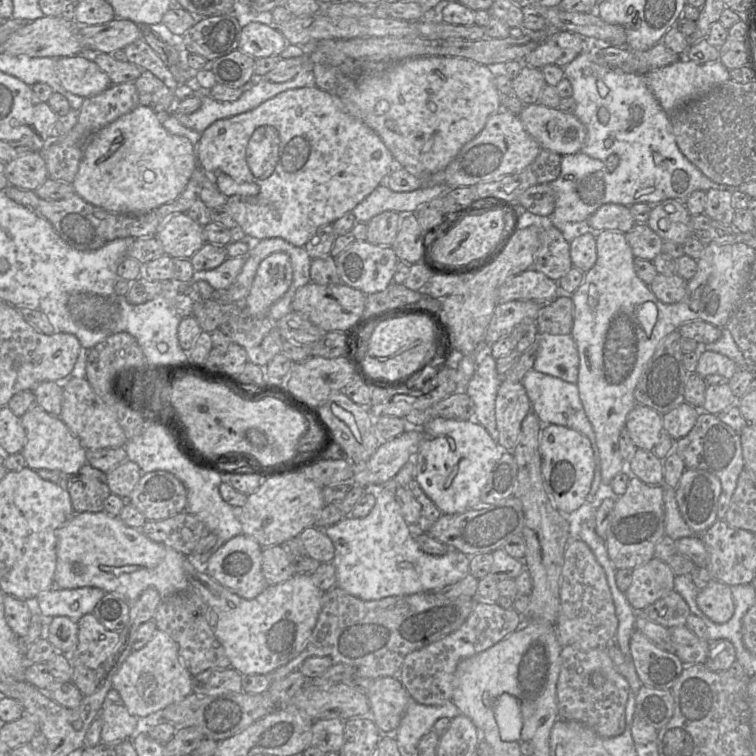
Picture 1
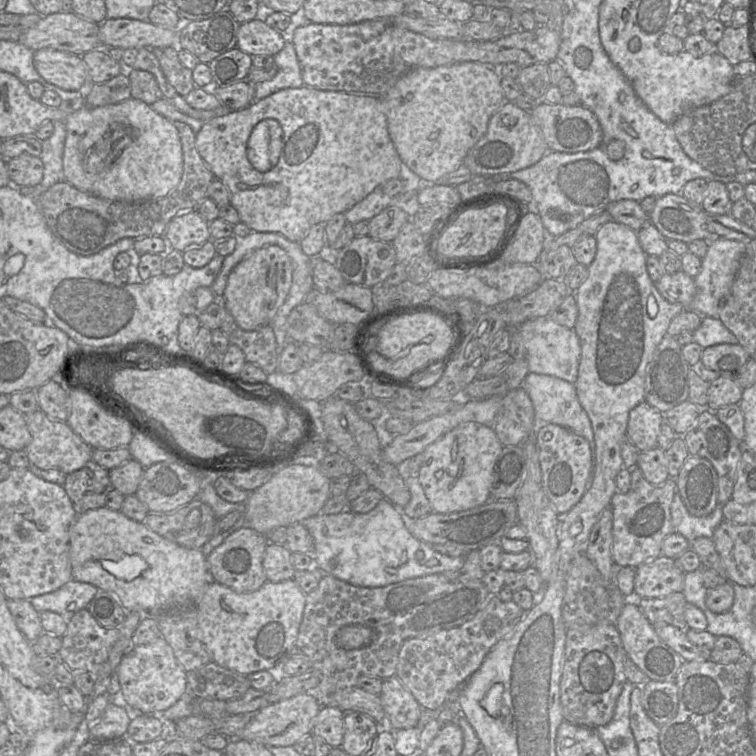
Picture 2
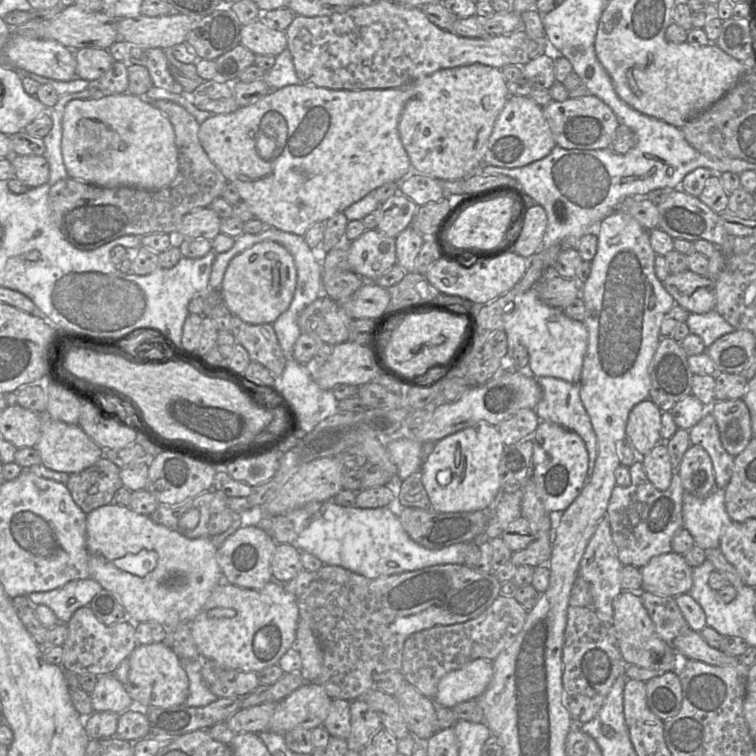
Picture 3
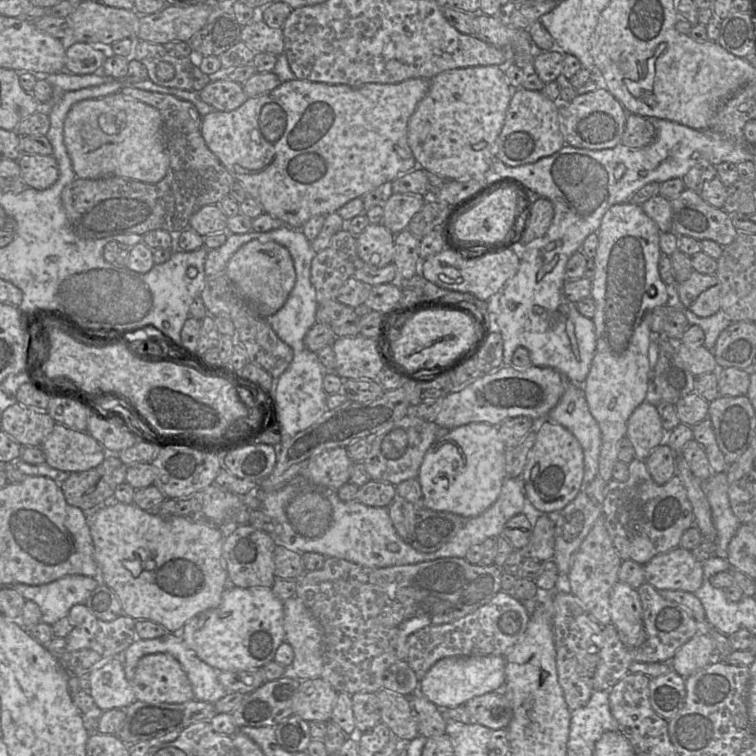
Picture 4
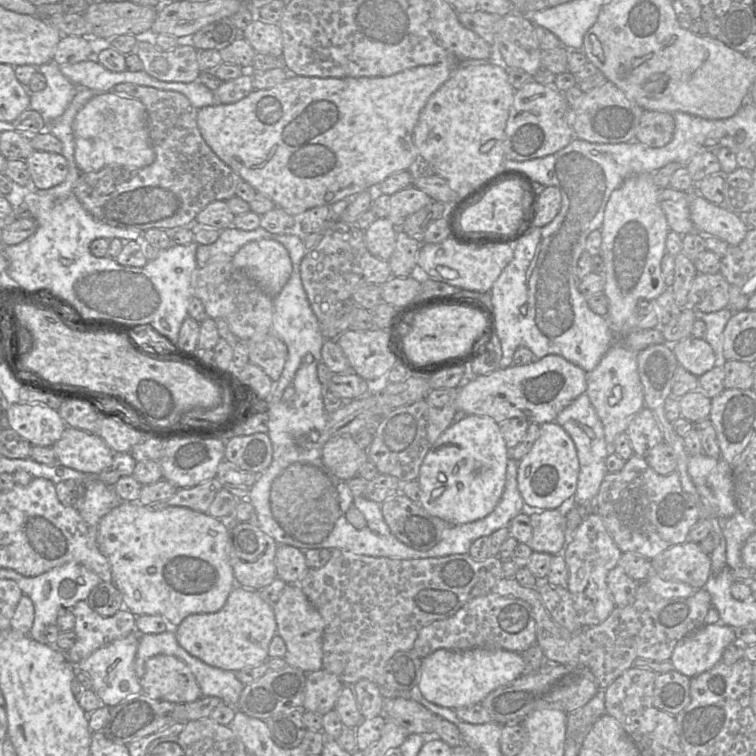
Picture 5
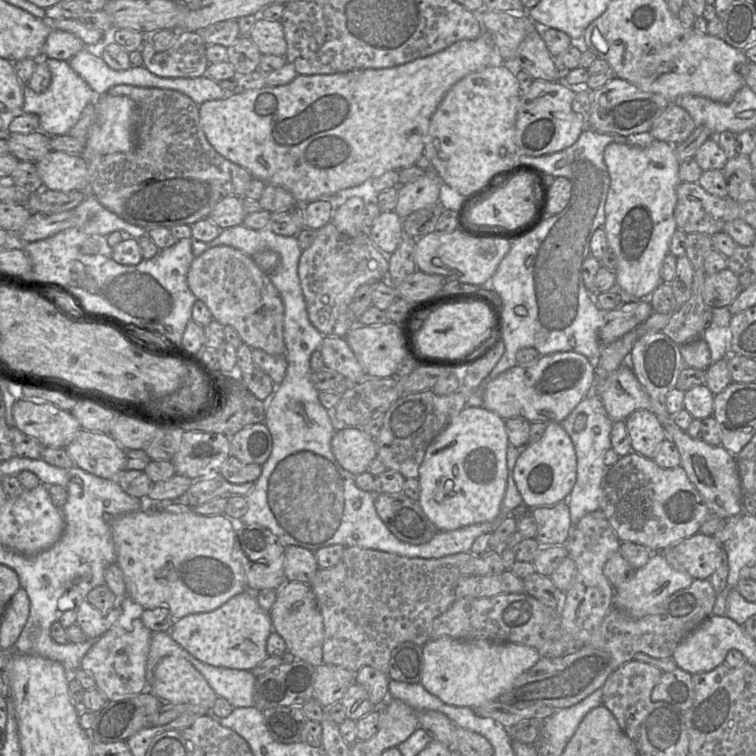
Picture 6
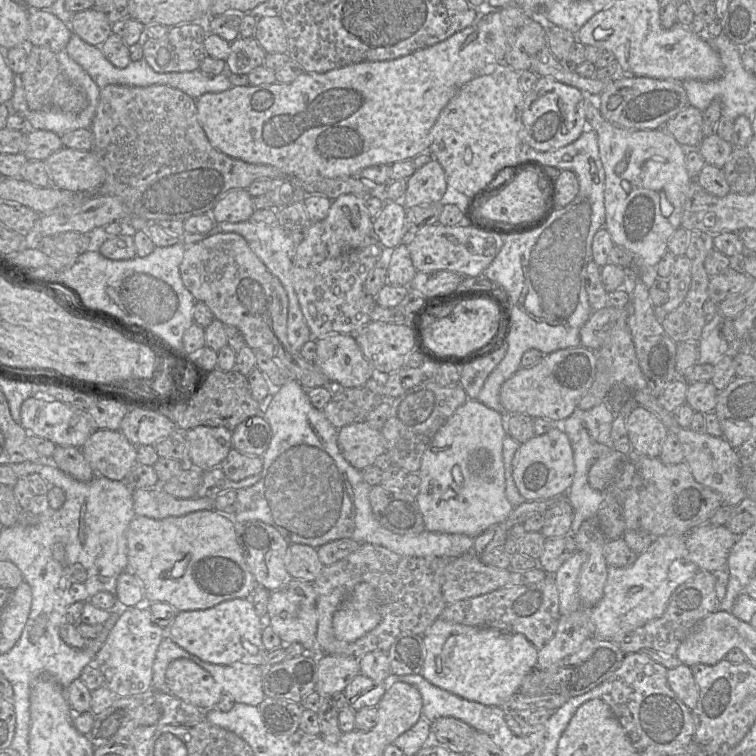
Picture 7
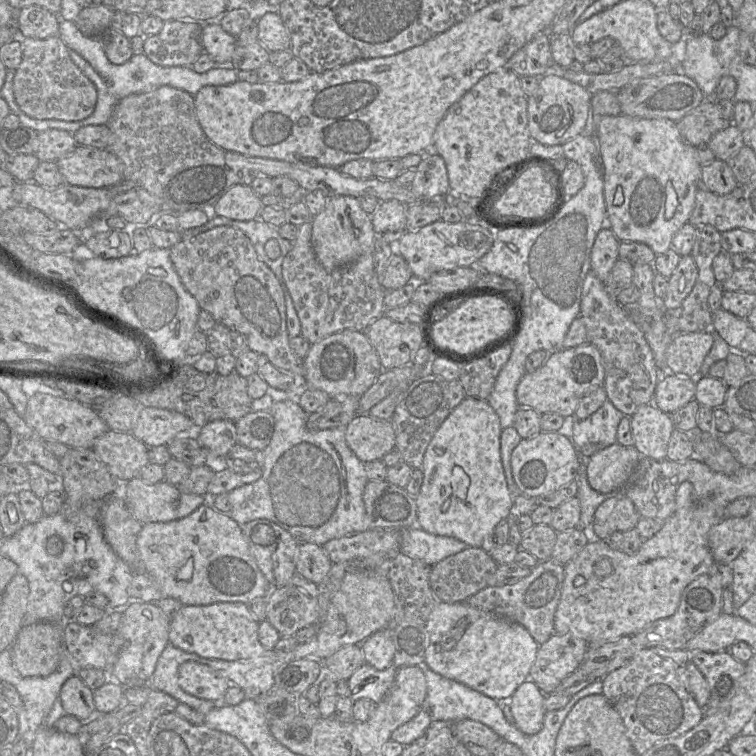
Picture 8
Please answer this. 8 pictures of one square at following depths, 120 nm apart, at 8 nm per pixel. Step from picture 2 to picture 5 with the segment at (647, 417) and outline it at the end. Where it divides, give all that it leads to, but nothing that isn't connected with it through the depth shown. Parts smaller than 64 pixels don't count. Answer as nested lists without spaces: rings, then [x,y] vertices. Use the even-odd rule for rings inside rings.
[[[647,407],[631,419],[626,434],[633,453],[641,458],[647,458],[656,445],[664,442],[657,420]]]

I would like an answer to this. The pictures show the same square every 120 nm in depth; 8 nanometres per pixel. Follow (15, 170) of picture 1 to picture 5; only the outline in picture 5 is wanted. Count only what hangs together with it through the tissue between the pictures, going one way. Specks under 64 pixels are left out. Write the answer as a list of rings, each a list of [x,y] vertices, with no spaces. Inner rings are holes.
[[[34,151],[25,162],[35,190],[53,188],[64,182],[68,174],[68,161],[58,153]]]

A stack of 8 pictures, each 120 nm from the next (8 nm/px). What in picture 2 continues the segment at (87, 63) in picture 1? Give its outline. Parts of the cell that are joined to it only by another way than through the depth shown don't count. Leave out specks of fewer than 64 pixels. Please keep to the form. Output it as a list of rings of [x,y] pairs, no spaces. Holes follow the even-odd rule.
[[[42,48],[34,51],[33,64],[47,82],[64,90],[86,90],[89,85],[88,68],[77,54]]]

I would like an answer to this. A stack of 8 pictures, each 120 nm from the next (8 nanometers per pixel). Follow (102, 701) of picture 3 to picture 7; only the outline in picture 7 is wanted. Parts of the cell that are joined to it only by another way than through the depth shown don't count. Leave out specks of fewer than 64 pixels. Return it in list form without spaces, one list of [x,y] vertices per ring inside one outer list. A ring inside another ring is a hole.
[[[122,607],[123,612],[110,631],[102,647],[97,652],[93,665],[105,677],[105,685],[119,697],[130,697],[138,694],[149,694],[152,688],[153,664],[161,641],[167,636],[167,629],[163,629],[152,622],[150,608]]]

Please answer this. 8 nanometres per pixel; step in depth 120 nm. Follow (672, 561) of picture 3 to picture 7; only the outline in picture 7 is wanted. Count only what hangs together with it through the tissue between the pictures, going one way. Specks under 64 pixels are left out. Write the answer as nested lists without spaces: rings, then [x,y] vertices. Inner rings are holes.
[[[707,522],[686,534],[685,544],[690,560],[699,570],[714,572],[728,562],[729,553],[739,537],[740,535],[734,534],[725,525],[715,526]]]

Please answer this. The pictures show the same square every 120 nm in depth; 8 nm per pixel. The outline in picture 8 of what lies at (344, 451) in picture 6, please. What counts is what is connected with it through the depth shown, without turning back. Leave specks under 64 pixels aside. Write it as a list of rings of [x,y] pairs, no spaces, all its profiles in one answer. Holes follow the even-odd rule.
[[[357,414],[345,428],[349,448],[363,463],[381,460],[395,449],[395,433],[390,420]]]

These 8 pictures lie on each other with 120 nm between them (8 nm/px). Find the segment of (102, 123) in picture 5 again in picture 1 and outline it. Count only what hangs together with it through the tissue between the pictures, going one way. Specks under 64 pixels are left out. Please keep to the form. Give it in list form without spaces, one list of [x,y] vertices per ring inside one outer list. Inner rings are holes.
[[[138,105],[94,135],[72,185],[77,195],[94,206],[140,216],[175,200],[197,166],[196,147],[190,140],[168,132],[157,113]]]

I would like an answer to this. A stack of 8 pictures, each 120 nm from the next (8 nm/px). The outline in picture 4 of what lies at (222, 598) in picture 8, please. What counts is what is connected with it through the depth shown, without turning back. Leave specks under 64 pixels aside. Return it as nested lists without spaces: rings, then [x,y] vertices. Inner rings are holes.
[[[115,500],[103,503],[87,514],[99,580],[115,593],[123,614],[135,621],[158,623],[169,633],[180,633],[188,620],[219,606],[222,593],[229,584],[222,550],[225,538],[219,527],[194,522],[182,516],[160,517],[133,503],[124,504]]]

